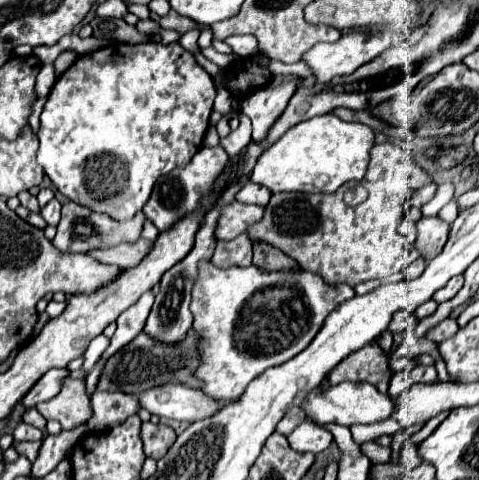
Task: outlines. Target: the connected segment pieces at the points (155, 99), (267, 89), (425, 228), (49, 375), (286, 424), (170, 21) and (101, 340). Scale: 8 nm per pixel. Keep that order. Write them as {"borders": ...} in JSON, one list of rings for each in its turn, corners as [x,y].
{"borders":[[[[147,41],[147,43],[137,43],[137,45],[129,45],[129,43],[115,43],[109,47],[103,47],[99,51],[81,55],[53,85],[47,103],[43,107],[41,113],[41,129],[37,133],[39,137],[39,149],[37,149],[37,163],[45,169],[45,173],[49,175],[49,179],[53,181],[53,185],[71,201],[81,203],[83,207],[89,207],[97,213],[107,213],[113,219],[131,219],[137,211],[143,209],[143,205],[149,201],[149,195],[153,191],[155,181],[165,175],[171,173],[175,167],[185,167],[193,155],[201,149],[205,131],[209,127],[209,115],[213,111],[213,101],[215,101],[215,85],[211,75],[195,61],[193,53],[185,51],[179,43],[155,43],[155,41]]],[[[283,83],[281,87],[265,85],[261,89],[253,89],[241,105],[241,111],[253,121],[253,143],[261,143],[269,137],[271,127],[285,111],[289,99],[293,97],[293,83]]],[[[423,217],[417,221],[417,241],[415,247],[421,257],[429,263],[435,255],[441,253],[449,235],[449,225],[439,217]]],[[[49,369],[29,391],[27,395],[19,401],[23,407],[35,407],[41,401],[47,401],[51,397],[57,395],[57,389],[61,387],[61,379],[67,377],[69,371],[67,369]]],[[[293,407],[291,411],[287,411],[287,415],[277,423],[277,433],[289,435],[297,425],[301,425],[305,421],[305,411],[301,411],[301,407]]],[[[169,11],[165,17],[161,17],[161,21],[159,21],[159,25],[161,25],[161,29],[173,29],[173,31],[177,31],[179,35],[183,35],[183,33],[187,33],[187,31],[191,31],[191,29],[205,29],[203,25],[199,25],[199,23],[195,23],[193,19],[187,19],[187,17],[183,17],[183,15],[179,15],[177,11]]],[[[97,335],[91,343],[89,343],[89,347],[87,347],[87,351],[85,351],[85,355],[83,355],[83,371],[85,373],[89,373],[93,367],[95,367],[95,363],[97,363],[97,359],[103,355],[103,351],[109,347],[109,337],[105,337],[105,335]]]]}

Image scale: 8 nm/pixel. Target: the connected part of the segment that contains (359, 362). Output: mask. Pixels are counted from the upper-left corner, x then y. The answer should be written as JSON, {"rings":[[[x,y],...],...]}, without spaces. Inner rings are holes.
{"rings":[[[365,345],[343,359],[327,376],[331,385],[343,381],[373,383],[381,393],[387,393],[391,371],[387,365],[387,355],[379,345]]]}

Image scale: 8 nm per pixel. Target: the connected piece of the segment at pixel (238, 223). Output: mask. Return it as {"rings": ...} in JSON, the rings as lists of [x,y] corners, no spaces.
{"rings":[[[231,203],[225,207],[217,221],[217,231],[215,237],[221,241],[229,241],[239,237],[241,233],[247,233],[247,229],[253,223],[259,223],[263,219],[265,207],[261,205],[243,205],[243,203]]]}

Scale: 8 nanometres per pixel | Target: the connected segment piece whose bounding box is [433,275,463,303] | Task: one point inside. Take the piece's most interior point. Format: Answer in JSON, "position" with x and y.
{"position":[456,283]}

